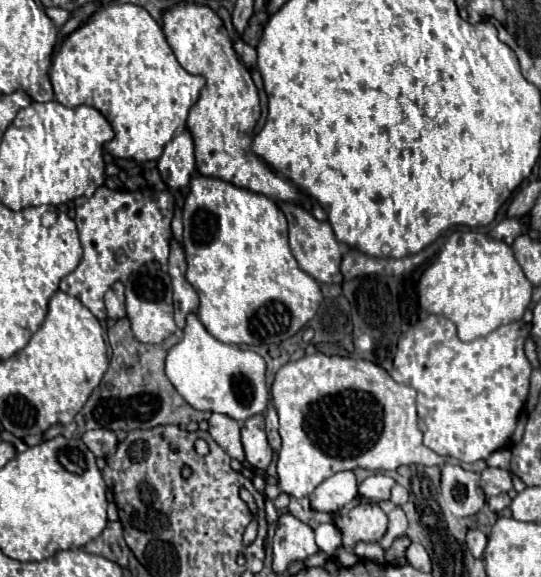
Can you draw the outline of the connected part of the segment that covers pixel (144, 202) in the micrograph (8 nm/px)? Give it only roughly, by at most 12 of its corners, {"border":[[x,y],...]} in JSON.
{"border":[[174,196],[76,198],[84,256],[60,290],[106,320],[104,294],[168,262]]}

